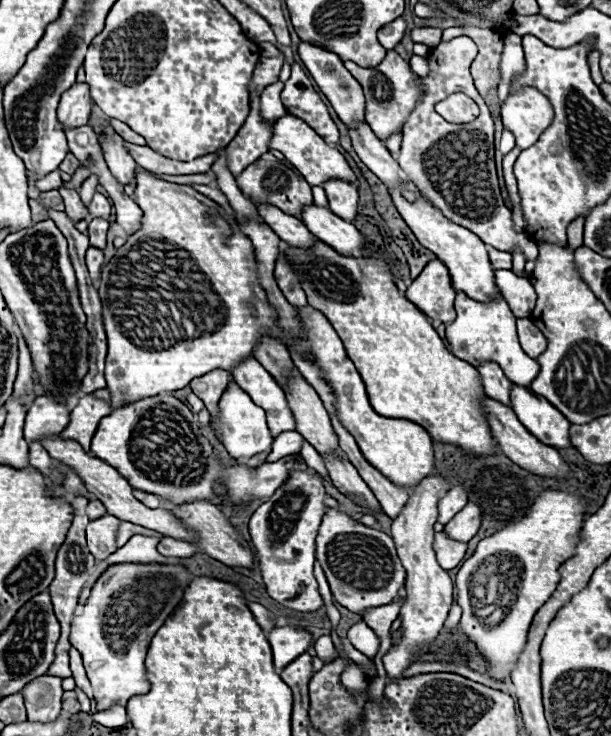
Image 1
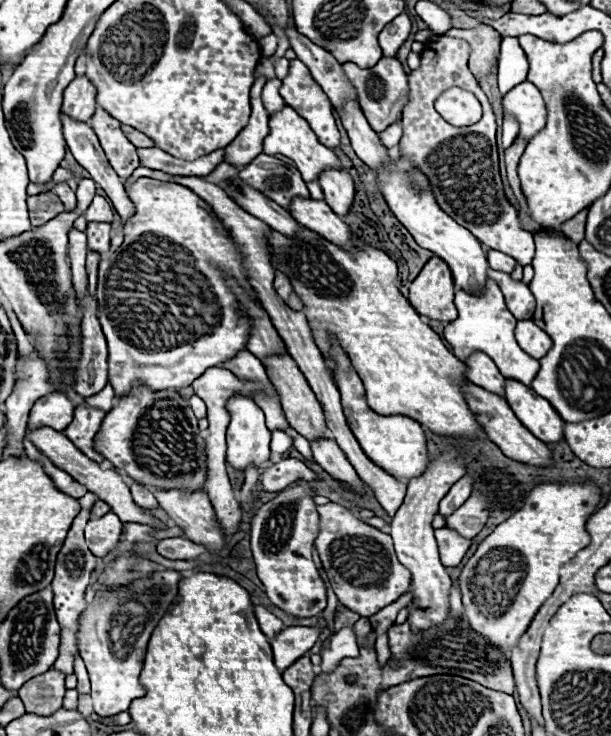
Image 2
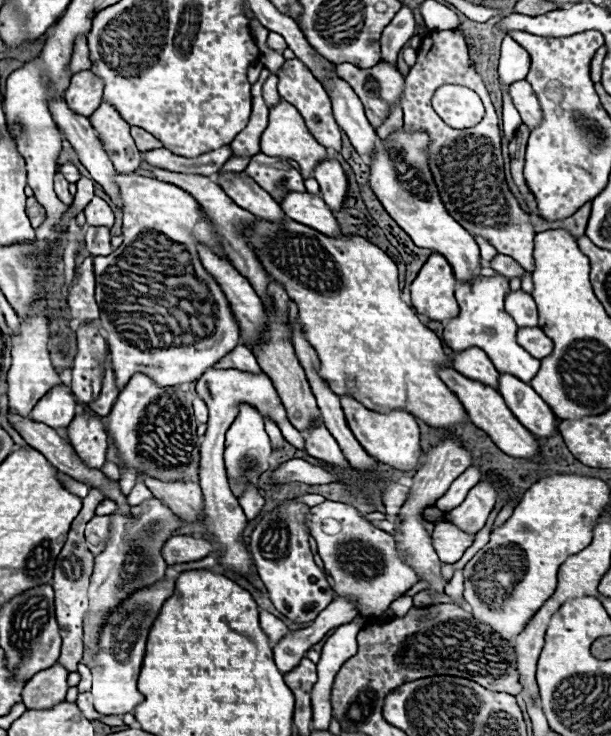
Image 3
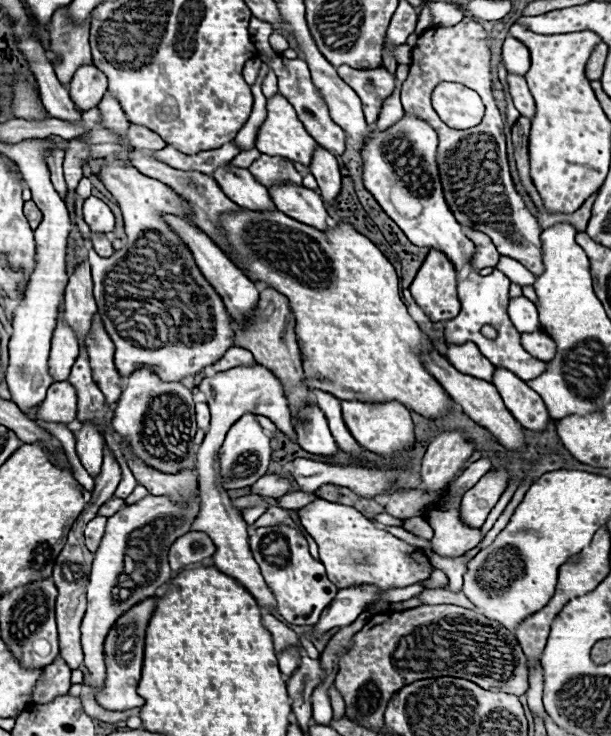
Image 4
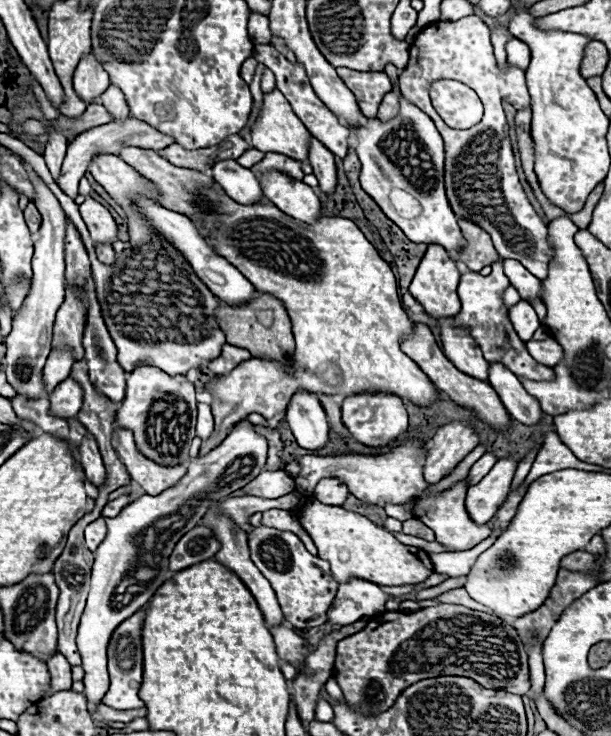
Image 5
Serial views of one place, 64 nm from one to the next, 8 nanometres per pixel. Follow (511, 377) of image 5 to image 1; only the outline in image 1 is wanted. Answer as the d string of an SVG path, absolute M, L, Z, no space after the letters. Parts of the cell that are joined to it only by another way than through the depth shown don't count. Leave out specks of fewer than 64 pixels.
M512 384L510 396L518 420L526 426L526 430L532 436L536 436L546 446L554 448L570 446L568 438L570 422L548 400L534 394L530 388L516 384Z

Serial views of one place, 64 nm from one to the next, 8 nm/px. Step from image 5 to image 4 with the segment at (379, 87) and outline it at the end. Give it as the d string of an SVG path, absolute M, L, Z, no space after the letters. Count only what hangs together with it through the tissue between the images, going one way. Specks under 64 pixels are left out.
M340 66L336 68L340 78L352 86L352 90L360 96L362 108L366 114L366 122L374 124L382 102L392 94L396 78L386 70L386 68L376 68L376 70L356 70L350 66Z

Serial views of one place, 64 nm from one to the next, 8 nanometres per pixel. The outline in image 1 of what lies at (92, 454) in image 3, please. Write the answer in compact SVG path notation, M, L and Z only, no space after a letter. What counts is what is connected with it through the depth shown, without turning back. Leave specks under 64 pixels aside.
M92 394L80 398L78 406L70 412L70 424L60 432L62 438L76 440L86 452L90 448L90 440L104 416L108 416L112 408L104 400L92 398Z

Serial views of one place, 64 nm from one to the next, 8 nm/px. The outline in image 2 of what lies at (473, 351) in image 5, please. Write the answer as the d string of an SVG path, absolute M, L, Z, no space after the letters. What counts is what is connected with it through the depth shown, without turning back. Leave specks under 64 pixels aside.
M474 352L462 362L468 368L470 382L486 388L488 392L504 396L504 376L498 372L496 364L488 356L484 356L484 352Z

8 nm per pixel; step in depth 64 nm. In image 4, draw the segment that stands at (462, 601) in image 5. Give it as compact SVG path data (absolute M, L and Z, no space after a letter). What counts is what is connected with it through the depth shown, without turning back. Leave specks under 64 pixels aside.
M424 590L418 596L424 604L456 604L464 606L468 610L476 610L476 606L464 596L464 592L452 592L452 590Z

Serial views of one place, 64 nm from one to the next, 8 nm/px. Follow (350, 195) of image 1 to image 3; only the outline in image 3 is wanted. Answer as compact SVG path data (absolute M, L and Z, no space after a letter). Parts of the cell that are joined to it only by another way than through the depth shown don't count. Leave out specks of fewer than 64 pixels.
M326 158L320 164L316 164L314 168L314 178L320 184L320 194L324 198L324 202L332 208L338 210L342 206L342 200L346 196L348 190L348 182L346 182L346 174L340 166L340 162L336 158Z

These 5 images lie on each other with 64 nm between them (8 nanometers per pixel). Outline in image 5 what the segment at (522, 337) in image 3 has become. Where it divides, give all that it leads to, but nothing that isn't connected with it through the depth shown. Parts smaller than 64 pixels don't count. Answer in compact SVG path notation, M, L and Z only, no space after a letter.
M548 338L548 340L528 340L526 342L526 348L530 352L530 356L544 364L544 366L550 366L554 368L554 364L558 364L562 358L564 358L564 350L562 346L554 340L554 338Z

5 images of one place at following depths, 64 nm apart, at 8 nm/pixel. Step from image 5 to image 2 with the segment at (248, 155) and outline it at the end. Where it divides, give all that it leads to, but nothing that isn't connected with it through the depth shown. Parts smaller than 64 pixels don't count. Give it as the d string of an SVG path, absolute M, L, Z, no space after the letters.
M223 162L218 165L216 169L206 177L200 177L208 182L218 183L219 181L223 181L225 179L237 176L240 168L237 168L229 163Z

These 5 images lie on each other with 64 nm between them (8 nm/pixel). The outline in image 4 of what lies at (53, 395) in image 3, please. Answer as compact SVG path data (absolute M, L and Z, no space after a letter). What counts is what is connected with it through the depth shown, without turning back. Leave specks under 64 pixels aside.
M54 382L48 388L48 394L44 402L40 404L38 416L48 422L72 422L76 420L76 408L78 408L78 396L70 382Z

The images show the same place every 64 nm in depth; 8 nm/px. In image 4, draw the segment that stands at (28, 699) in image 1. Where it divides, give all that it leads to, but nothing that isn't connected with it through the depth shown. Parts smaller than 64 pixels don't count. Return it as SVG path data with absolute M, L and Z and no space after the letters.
M58 656L52 664L48 664L48 668L44 668L44 674L34 688L30 702L32 704L46 704L46 702L54 700L56 696L66 694L68 688L70 688L70 668Z

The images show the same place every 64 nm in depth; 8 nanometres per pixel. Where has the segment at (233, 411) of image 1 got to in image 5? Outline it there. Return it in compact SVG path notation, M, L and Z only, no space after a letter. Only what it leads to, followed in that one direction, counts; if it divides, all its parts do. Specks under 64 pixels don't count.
M242 420L220 446L208 452L208 456L196 456L190 460L186 476L172 488L166 488L158 496L144 494L128 504L120 516L106 518L108 536L96 550L90 594L78 628L78 650L86 672L84 692L88 696L90 714L96 712L96 706L102 704L104 692L108 690L106 646L112 632L120 622L132 616L132 612L140 610L152 598L154 590L172 576L168 570L168 556L176 546L176 540L194 528L212 504L244 488L254 476L258 476L266 466L266 452L266 440L252 430L248 420Z

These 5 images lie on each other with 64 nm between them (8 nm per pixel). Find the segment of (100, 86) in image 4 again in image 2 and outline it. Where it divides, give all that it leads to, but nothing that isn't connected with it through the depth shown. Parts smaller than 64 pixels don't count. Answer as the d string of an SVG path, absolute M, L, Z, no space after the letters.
M76 76L64 90L62 112L74 120L90 122L96 106L96 88L92 88L92 82L86 76Z

